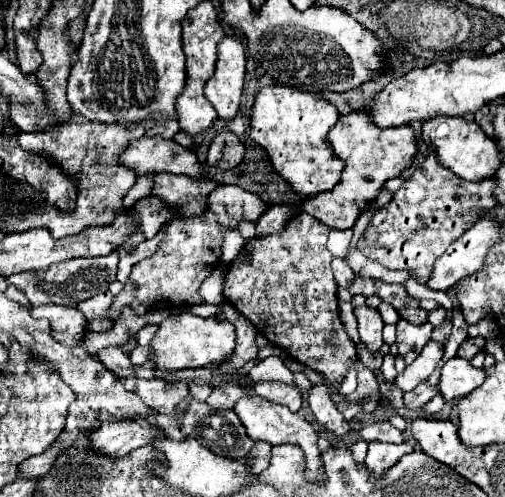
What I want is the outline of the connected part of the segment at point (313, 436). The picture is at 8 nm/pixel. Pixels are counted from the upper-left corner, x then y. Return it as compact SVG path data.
M243 397L235 403L233 411L239 415L241 423L247 429L247 435L253 441L267 441L271 445L279 443L295 443L305 451L307 457L307 479L309 481L321 481L323 479L323 465L319 461L319 449L317 449L317 433L311 423L299 413L291 413L285 405L275 405L271 401L263 401L263 397Z

